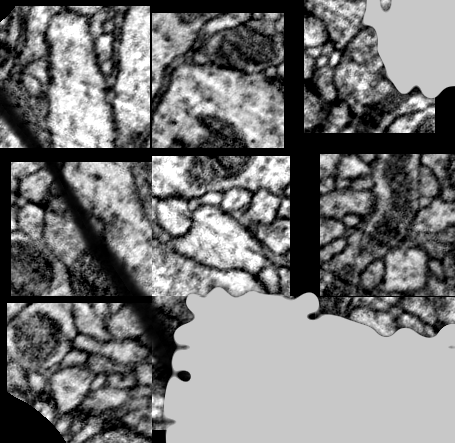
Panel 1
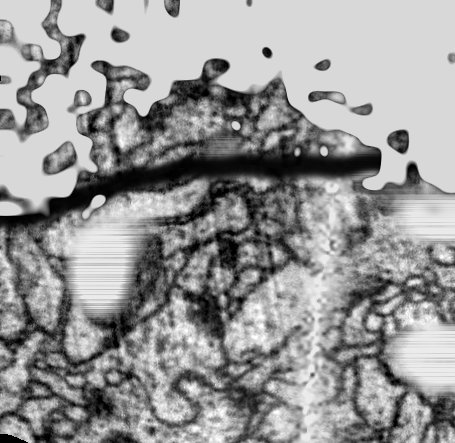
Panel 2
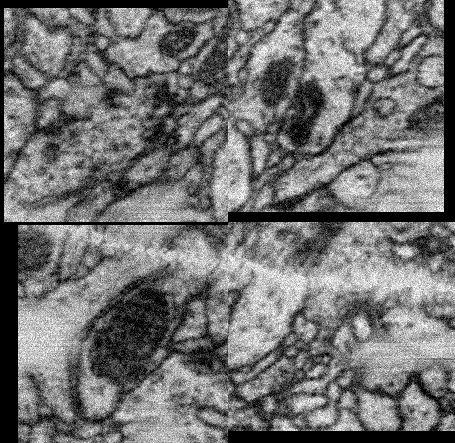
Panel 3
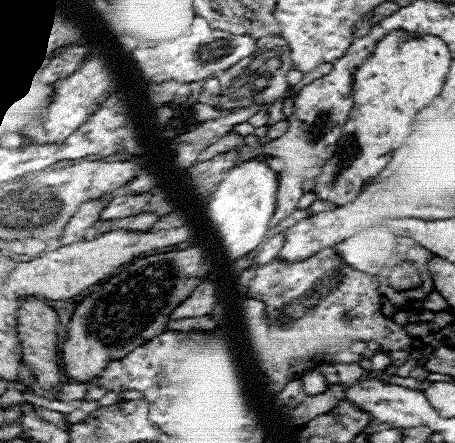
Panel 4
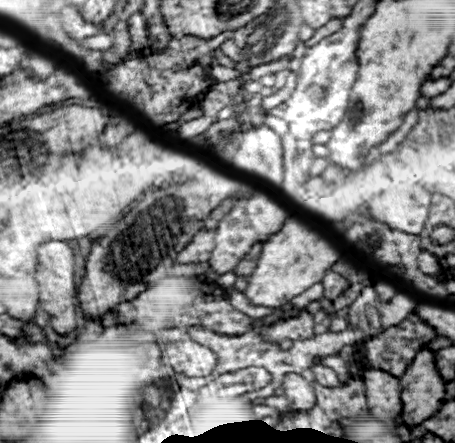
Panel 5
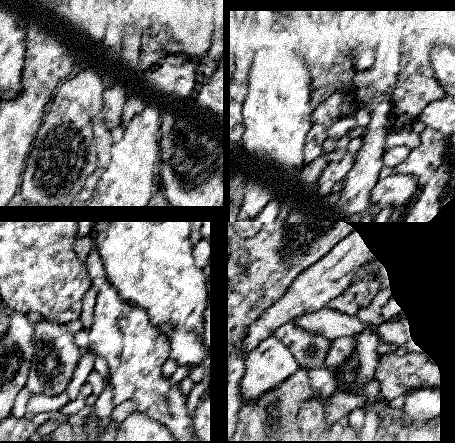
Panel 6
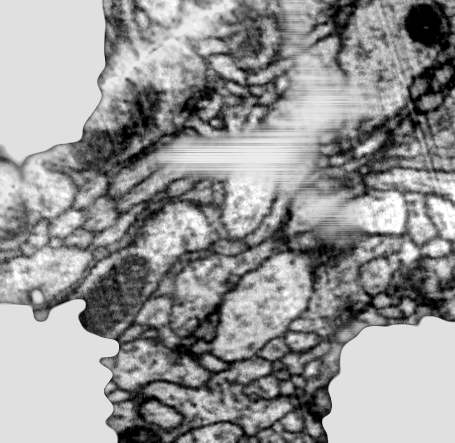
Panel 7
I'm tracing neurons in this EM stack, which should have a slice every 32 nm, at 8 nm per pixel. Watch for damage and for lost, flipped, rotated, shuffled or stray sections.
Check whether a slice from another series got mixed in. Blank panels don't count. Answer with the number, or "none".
1

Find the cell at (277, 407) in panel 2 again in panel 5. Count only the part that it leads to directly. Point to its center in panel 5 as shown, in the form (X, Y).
(300, 393)

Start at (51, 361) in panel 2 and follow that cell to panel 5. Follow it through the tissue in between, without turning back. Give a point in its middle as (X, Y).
(90, 332)

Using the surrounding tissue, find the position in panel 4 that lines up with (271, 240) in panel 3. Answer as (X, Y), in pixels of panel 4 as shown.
(260, 289)

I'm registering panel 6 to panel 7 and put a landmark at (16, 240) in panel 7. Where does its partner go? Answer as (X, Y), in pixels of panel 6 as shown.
(91, 164)

